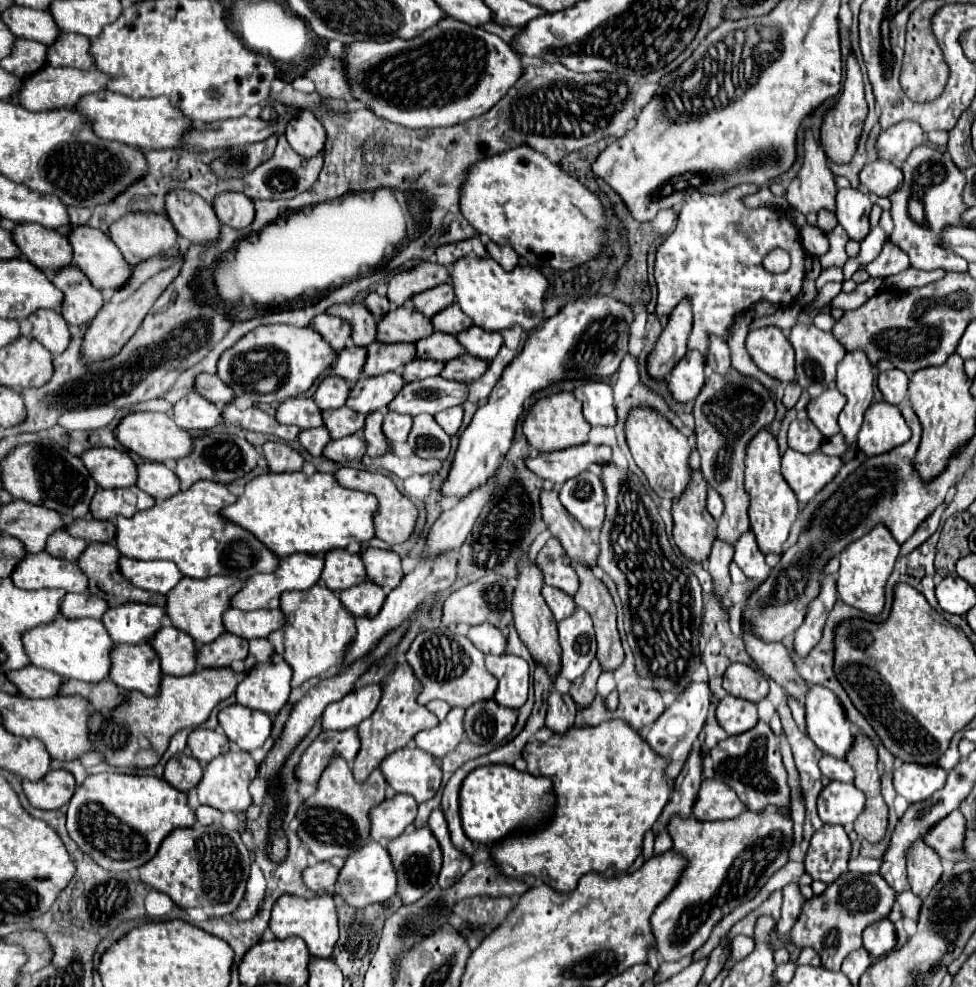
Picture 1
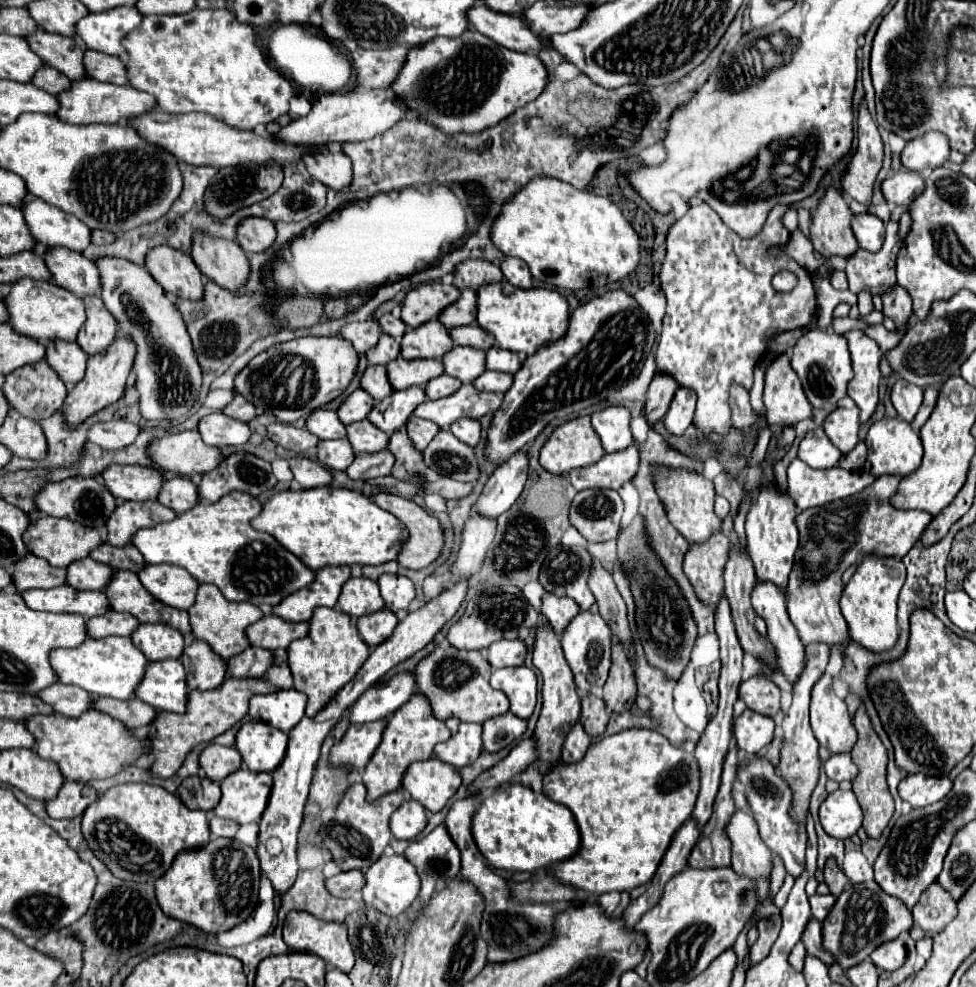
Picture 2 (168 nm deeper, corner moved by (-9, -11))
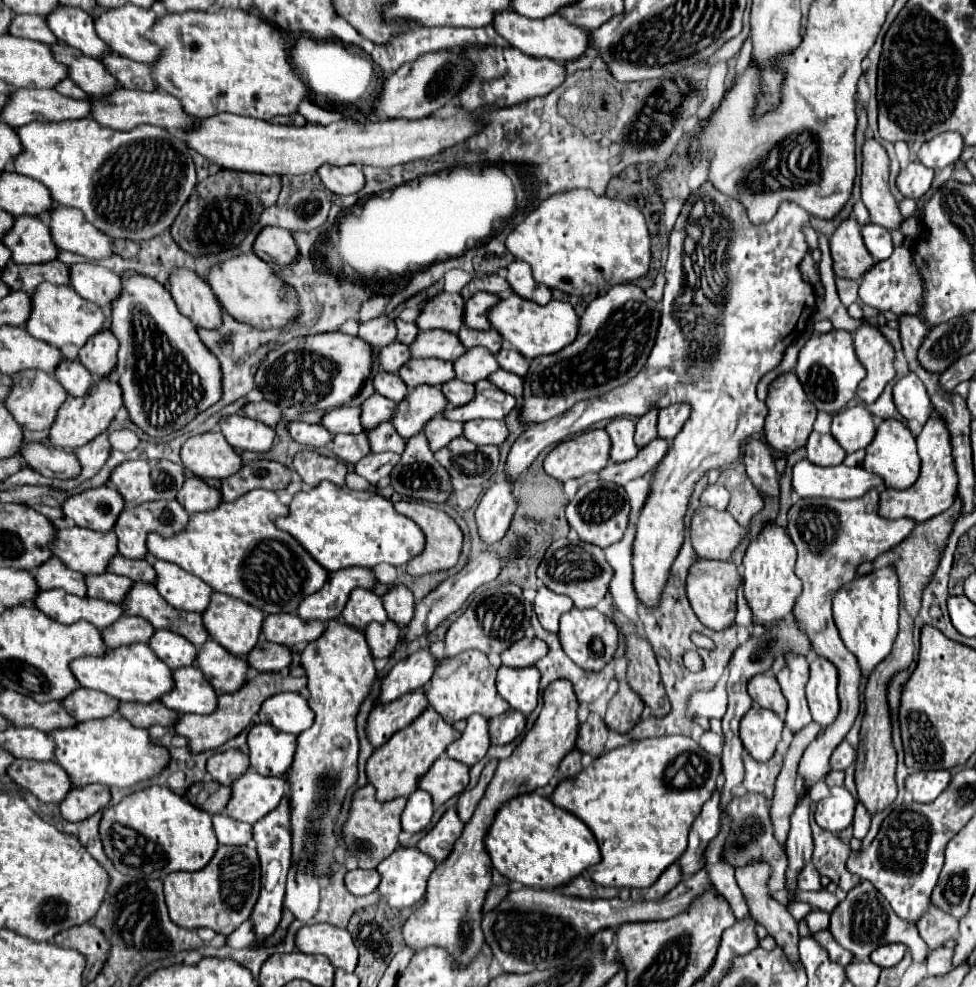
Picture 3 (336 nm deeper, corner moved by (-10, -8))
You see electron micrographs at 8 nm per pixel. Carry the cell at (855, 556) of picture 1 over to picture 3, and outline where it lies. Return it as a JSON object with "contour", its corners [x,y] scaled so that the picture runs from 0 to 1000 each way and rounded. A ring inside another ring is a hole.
{"contour":[[[898,576],[863,595],[855,605],[855,631],[867,658],[877,664],[883,686],[889,688],[895,676],[910,666],[920,643],[920,585],[916,585],[916,576]]]}

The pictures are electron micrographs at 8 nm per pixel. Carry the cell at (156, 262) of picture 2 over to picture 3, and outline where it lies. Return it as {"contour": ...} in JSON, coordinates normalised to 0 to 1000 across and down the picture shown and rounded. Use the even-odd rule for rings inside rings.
{"contour":[[[182,273],[174,281],[174,297],[182,315],[191,319],[201,333],[223,333],[227,329],[227,313],[215,289],[203,283],[195,273]]]}

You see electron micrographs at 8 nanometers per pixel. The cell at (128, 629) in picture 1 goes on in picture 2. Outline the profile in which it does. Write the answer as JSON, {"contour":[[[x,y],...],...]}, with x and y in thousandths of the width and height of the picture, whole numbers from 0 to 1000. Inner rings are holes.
{"contour":[[[142,632],[132,646],[151,669],[183,667],[190,657],[188,642],[171,632]]]}

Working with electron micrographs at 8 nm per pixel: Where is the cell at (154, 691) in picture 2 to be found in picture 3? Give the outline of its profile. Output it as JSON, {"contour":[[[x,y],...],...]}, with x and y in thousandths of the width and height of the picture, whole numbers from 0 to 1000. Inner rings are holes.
{"contour":[[[201,674],[193,678],[182,678],[178,680],[178,690],[180,690],[178,702],[170,702],[170,706],[166,706],[166,712],[170,716],[178,718],[184,724],[191,722],[213,724],[221,720],[223,702],[213,692],[207,678],[203,678]]]}

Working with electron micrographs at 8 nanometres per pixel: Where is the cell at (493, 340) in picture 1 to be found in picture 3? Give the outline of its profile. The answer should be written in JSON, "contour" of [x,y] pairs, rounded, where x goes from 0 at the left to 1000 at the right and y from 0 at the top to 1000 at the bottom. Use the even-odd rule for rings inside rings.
{"contour":[[[514,354],[510,360],[508,360],[508,364],[510,364],[510,368],[512,368],[512,372],[516,374],[516,376],[523,376],[523,378],[529,378],[529,380],[533,380],[533,382],[537,382],[539,378],[541,378],[541,372],[543,372],[543,368],[531,358],[531,356],[527,356],[527,354]]]}

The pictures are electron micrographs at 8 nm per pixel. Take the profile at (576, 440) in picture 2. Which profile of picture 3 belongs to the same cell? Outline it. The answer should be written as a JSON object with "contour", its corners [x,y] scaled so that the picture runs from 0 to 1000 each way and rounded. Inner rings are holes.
{"contour":[[[605,435],[592,443],[570,451],[557,465],[557,477],[572,485],[592,485],[600,479],[613,479],[623,471],[625,443],[619,435]]]}

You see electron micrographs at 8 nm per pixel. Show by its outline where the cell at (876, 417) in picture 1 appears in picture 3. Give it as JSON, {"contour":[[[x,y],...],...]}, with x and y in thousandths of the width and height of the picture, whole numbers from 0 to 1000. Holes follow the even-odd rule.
{"contour":[[[908,425],[902,429],[898,435],[895,447],[887,453],[887,463],[885,463],[885,475],[891,479],[898,479],[906,485],[908,493],[914,495],[930,495],[939,489],[941,479],[943,479],[943,463],[939,457],[939,445],[932,439],[932,435],[920,427],[920,425]]]}

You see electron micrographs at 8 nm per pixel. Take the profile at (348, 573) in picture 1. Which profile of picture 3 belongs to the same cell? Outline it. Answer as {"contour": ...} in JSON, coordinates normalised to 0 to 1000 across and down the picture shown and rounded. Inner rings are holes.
{"contour":[[[363,597],[363,601],[359,603],[359,609],[355,611],[355,617],[350,621],[352,631],[373,639],[377,631],[385,629],[385,631],[395,631],[395,619],[391,615],[391,607],[381,601],[381,599],[373,599],[373,597]]]}

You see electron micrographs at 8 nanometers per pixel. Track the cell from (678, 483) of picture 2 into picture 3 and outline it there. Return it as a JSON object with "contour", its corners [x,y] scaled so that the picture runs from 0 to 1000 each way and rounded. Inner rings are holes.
{"contour":[[[717,516],[709,524],[707,546],[717,566],[748,568],[764,540],[766,534],[756,532],[746,518]]]}

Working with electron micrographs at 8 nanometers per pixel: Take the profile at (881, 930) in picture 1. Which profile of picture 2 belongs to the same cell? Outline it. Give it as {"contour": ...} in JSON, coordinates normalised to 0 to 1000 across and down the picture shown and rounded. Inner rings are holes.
{"contour":[[[923,950],[905,954],[901,960],[897,960],[892,965],[894,977],[903,983],[919,983],[921,979],[925,979],[927,969],[929,969],[929,963],[927,963],[927,956]]]}

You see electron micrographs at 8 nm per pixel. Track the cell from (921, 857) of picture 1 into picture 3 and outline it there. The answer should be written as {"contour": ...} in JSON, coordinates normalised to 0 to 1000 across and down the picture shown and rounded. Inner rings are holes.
{"contour":[[[953,917],[949,929],[941,933],[941,945],[949,953],[953,964],[957,964],[982,945],[982,933],[977,929],[971,929],[957,917]]]}

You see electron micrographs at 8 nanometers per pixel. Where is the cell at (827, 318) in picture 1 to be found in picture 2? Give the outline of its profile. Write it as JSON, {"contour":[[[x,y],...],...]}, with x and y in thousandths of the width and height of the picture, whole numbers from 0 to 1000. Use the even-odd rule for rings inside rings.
{"contour":[[[870,334],[864,340],[868,342],[872,365],[874,365],[874,375],[876,375],[876,381],[868,391],[868,399],[882,415],[880,419],[882,430],[888,430],[901,409],[903,355],[899,347],[886,340],[886,336],[882,334]]]}

